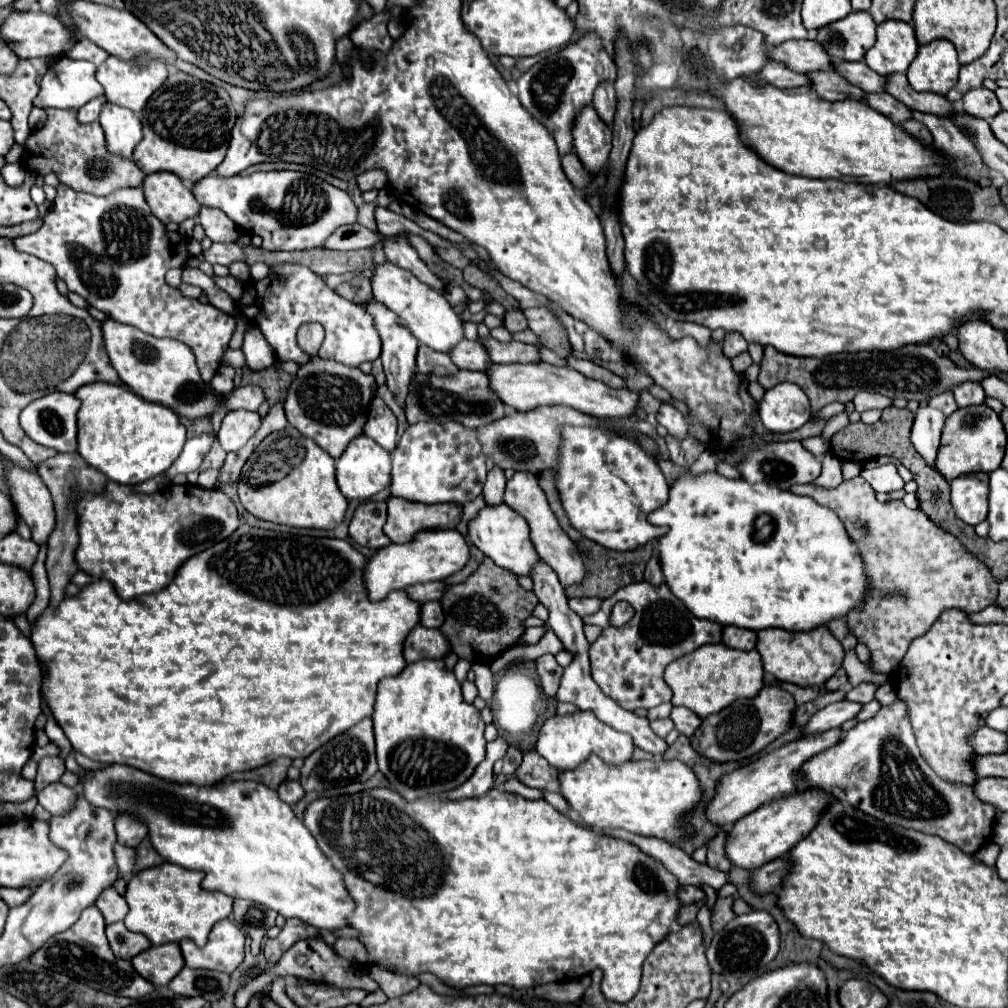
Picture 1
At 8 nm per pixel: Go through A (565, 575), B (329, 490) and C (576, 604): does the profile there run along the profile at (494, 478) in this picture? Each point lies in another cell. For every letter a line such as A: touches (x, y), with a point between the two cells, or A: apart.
A: touches (504, 491)
B: apart
C: apart

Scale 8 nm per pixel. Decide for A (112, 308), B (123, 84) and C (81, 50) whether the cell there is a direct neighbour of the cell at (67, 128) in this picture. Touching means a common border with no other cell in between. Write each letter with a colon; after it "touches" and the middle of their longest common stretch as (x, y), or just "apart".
A: touches (93, 193)
B: apart
C: apart

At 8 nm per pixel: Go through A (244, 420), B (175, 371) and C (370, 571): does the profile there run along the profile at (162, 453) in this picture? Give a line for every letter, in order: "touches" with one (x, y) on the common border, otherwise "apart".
A: apart
B: touches (150, 401)
C: apart

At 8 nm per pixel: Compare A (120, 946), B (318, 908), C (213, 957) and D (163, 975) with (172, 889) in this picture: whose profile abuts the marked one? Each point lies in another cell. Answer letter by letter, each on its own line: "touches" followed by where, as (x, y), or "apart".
A: touches (137, 932)
B: touches (202, 879)
C: touches (207, 937)
D: touches (165, 943)

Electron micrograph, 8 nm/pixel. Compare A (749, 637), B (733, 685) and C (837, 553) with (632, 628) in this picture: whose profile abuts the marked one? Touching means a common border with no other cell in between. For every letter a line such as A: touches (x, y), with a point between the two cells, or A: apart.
A: touches (721, 634)
B: touches (680, 657)
C: touches (688, 608)

